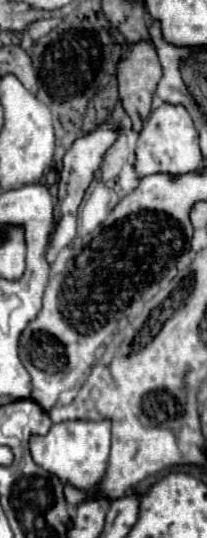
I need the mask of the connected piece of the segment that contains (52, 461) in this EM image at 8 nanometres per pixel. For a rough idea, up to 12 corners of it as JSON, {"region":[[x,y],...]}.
{"region":[[65,420],[31,436],[35,464],[97,490],[111,422]]}

